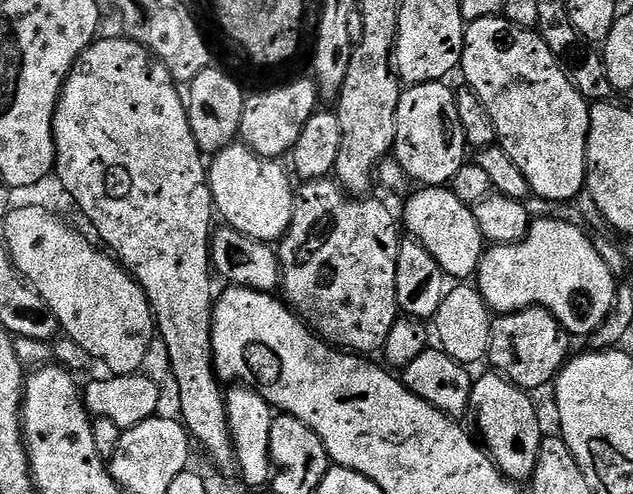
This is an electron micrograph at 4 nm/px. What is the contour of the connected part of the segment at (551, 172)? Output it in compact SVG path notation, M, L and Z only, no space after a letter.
M505 17L479 19L464 29L464 52L459 74L464 74L467 90L486 105L490 121L494 121L498 146L522 169L528 190L548 203L568 203L579 191L583 192L588 177L588 130L590 129L589 100L574 89L560 63L550 53L546 41L535 30L520 28Z

